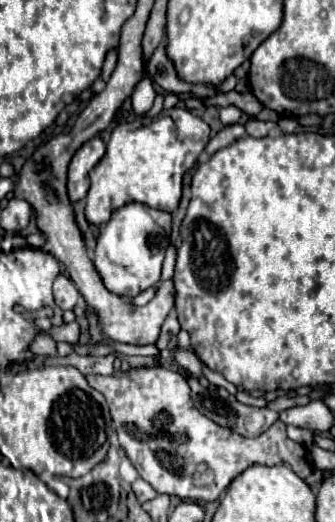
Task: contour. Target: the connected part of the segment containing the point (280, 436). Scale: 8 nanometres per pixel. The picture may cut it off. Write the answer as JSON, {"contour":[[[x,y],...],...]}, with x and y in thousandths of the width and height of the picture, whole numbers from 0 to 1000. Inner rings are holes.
{"contour":[[[412,703],[412,707],[382,707],[364,718],[328,718],[328,722],[304,722],[304,718],[263,718],[257,722],[269,741],[281,741],[287,749],[299,749],[322,776],[328,776],[328,791],[334,791],[334,818],[352,830],[358,852],[376,868],[376,875],[394,883],[394,891],[406,895],[406,902],[418,906],[418,914],[430,921],[442,921],[472,944],[496,944],[496,948],[525,948],[537,956],[567,956],[567,960],[615,960],[633,964],[645,956],[657,956],[657,948],[669,944],[669,937],[687,929],[687,921],[722,906],[728,898],[740,898],[746,891],[866,891],[866,898],[878,898],[878,906],[896,918],[913,918],[931,910],[931,891],[919,883],[919,860],[896,849],[878,849],[872,841],[860,841],[854,833],[854,814],[842,807],[824,807],[800,826],[788,826],[782,833],[740,841],[722,837],[710,830],[699,830],[681,818],[657,818],[639,807],[627,807],[621,799],[609,799],[567,764],[567,741],[555,734],[555,722],[537,718],[531,711],[496,707],[496,703]],[[525,883],[537,898],[507,898],[513,887]]]}

